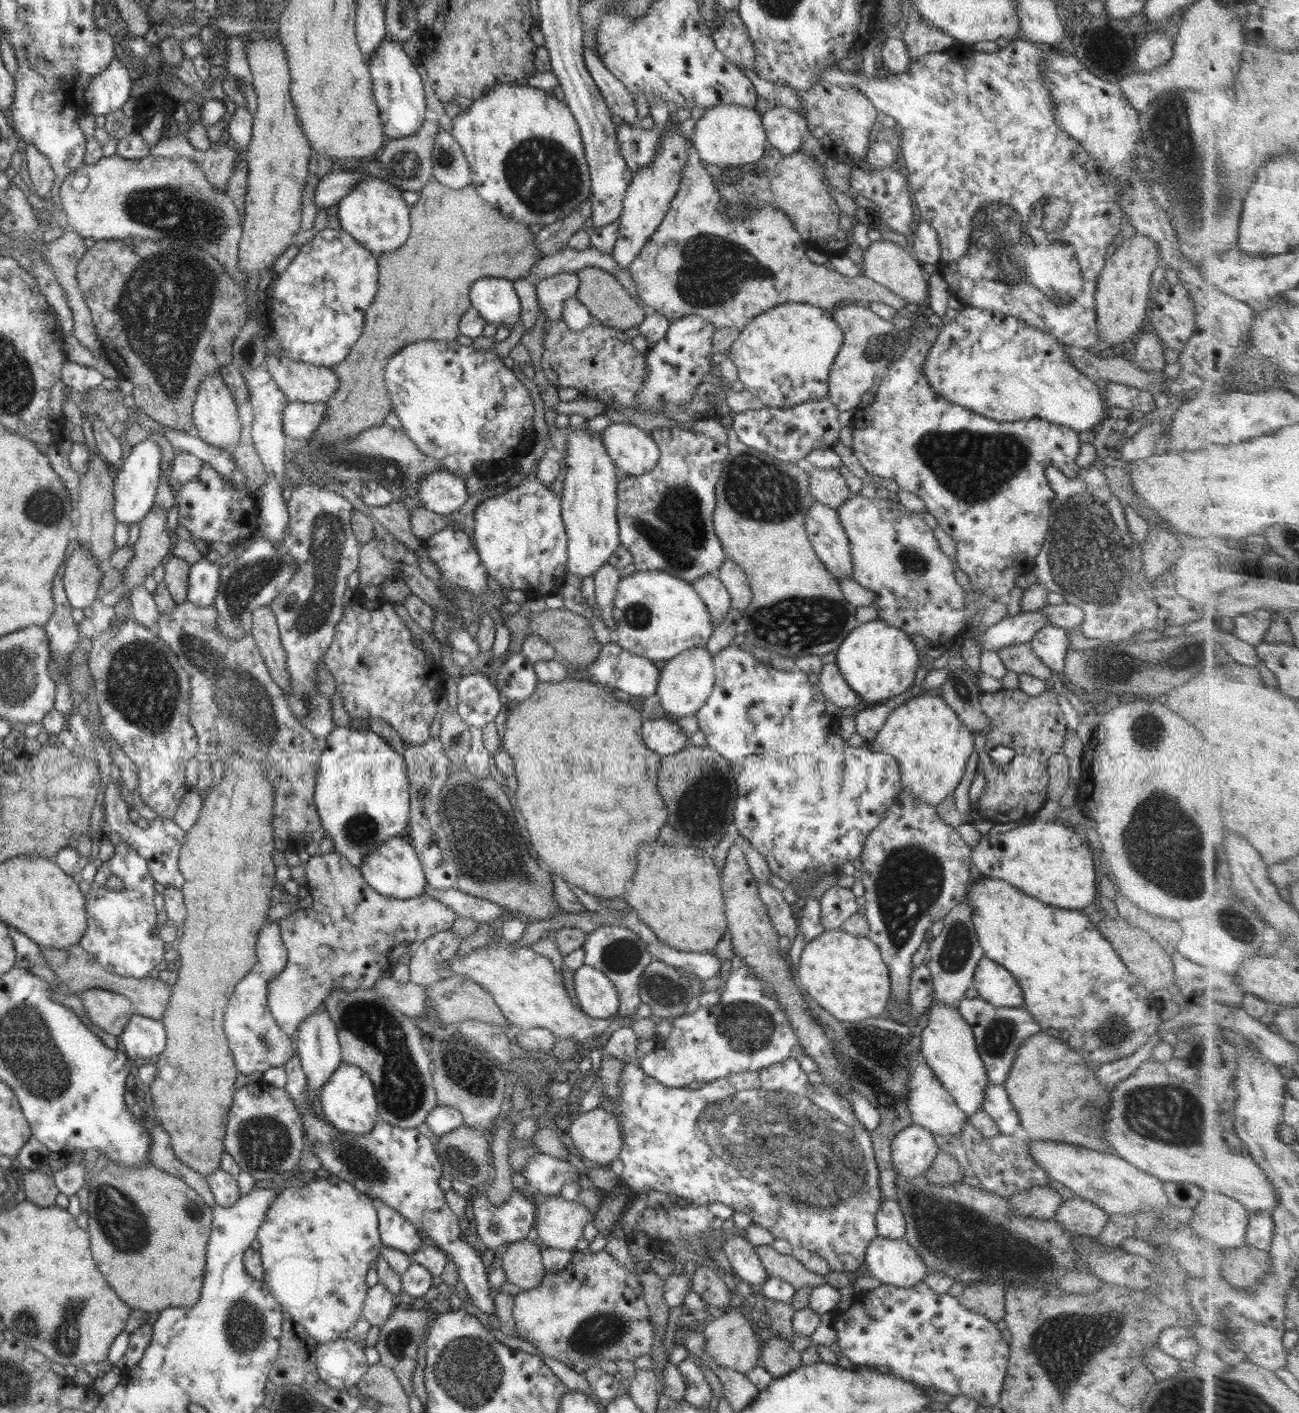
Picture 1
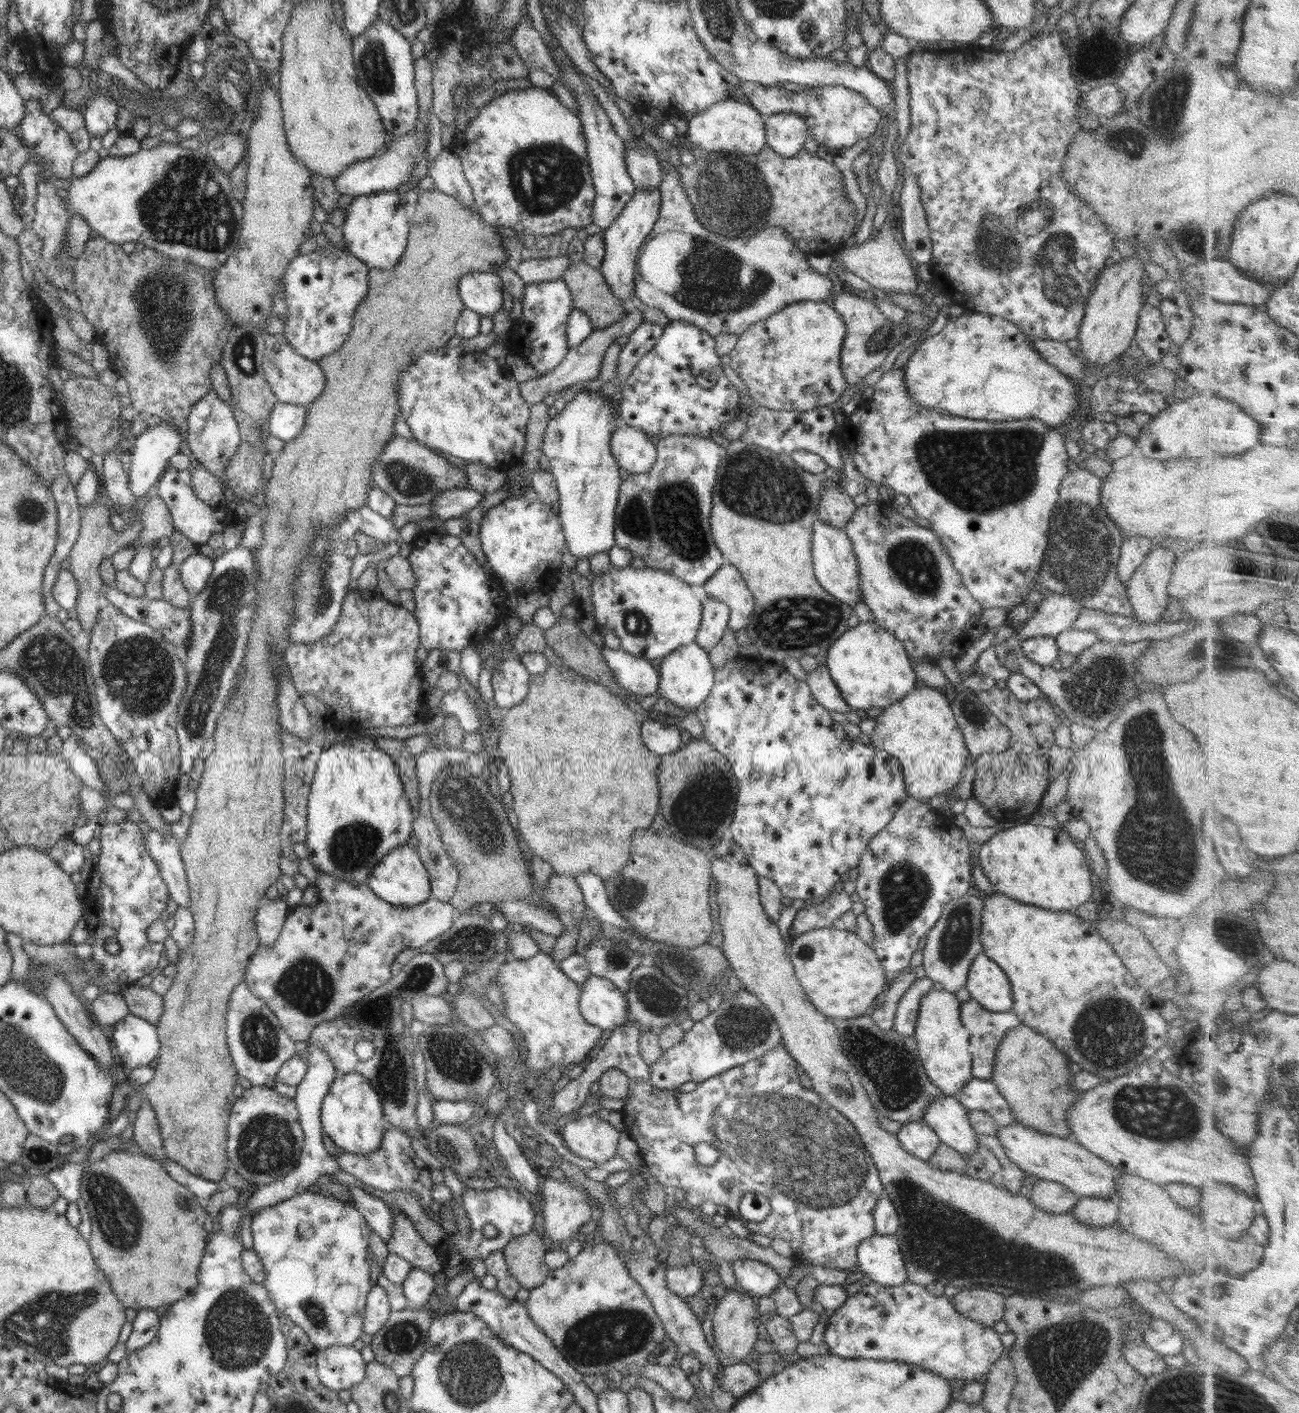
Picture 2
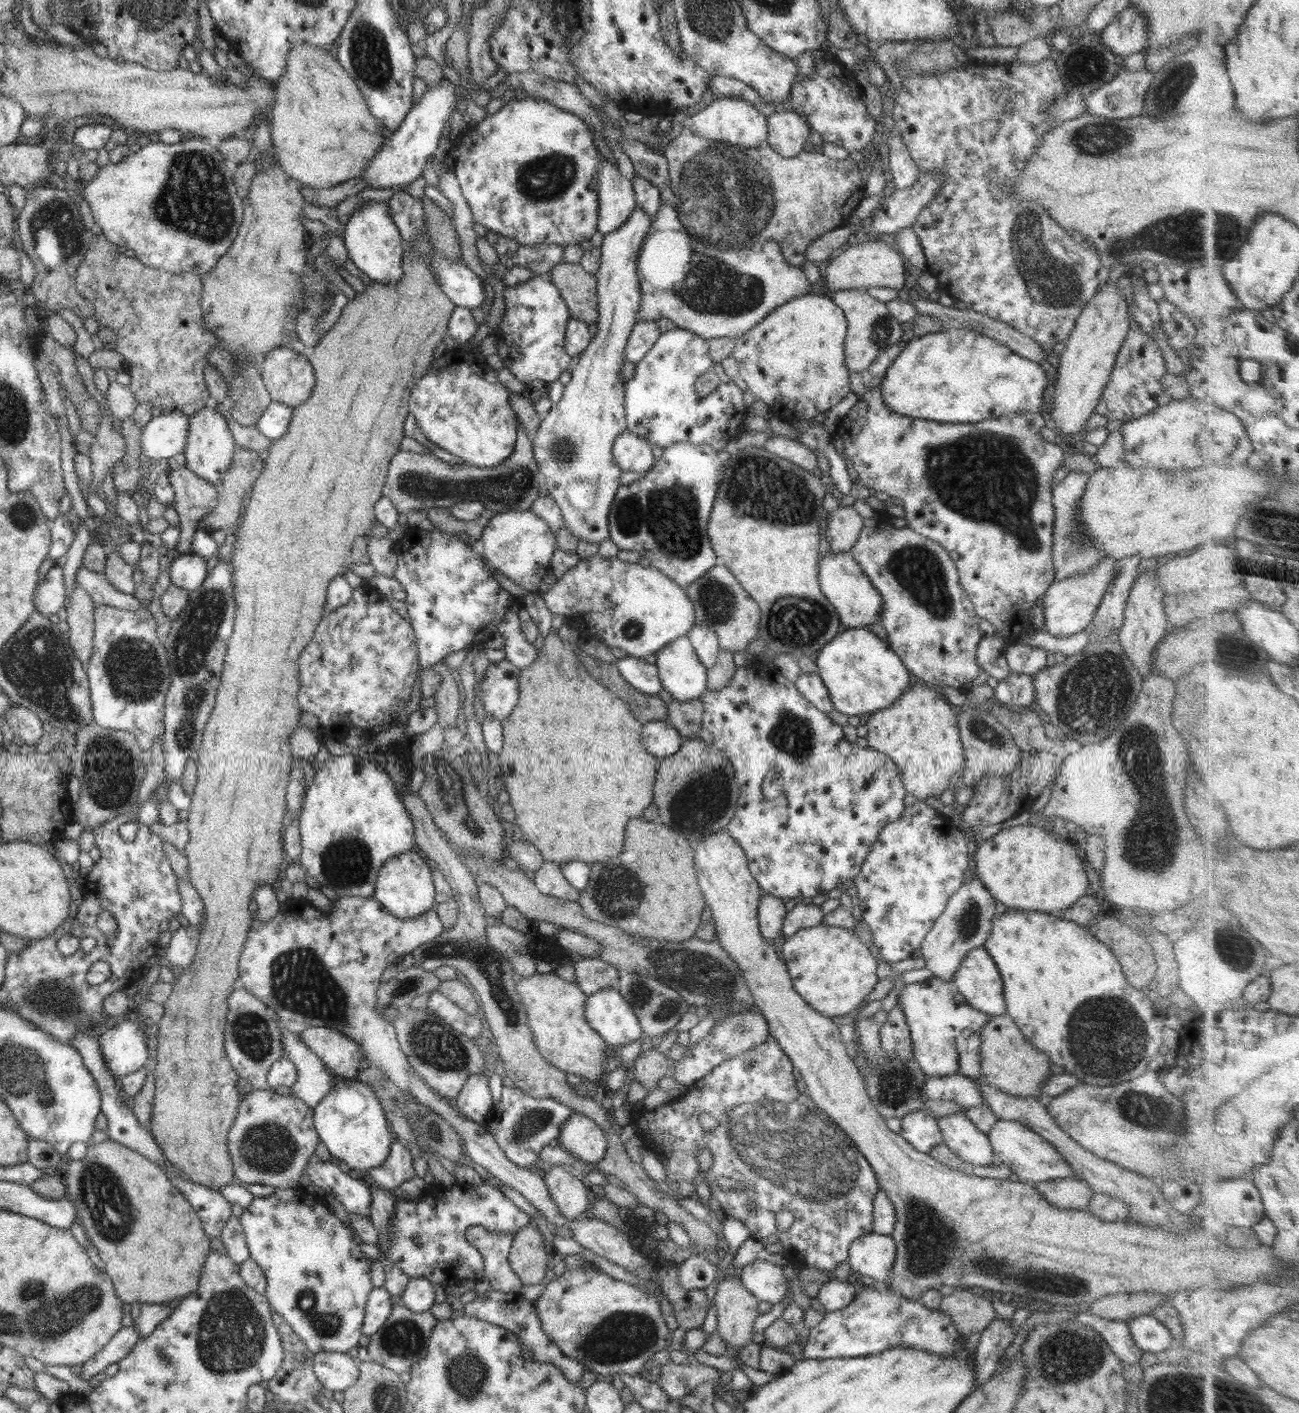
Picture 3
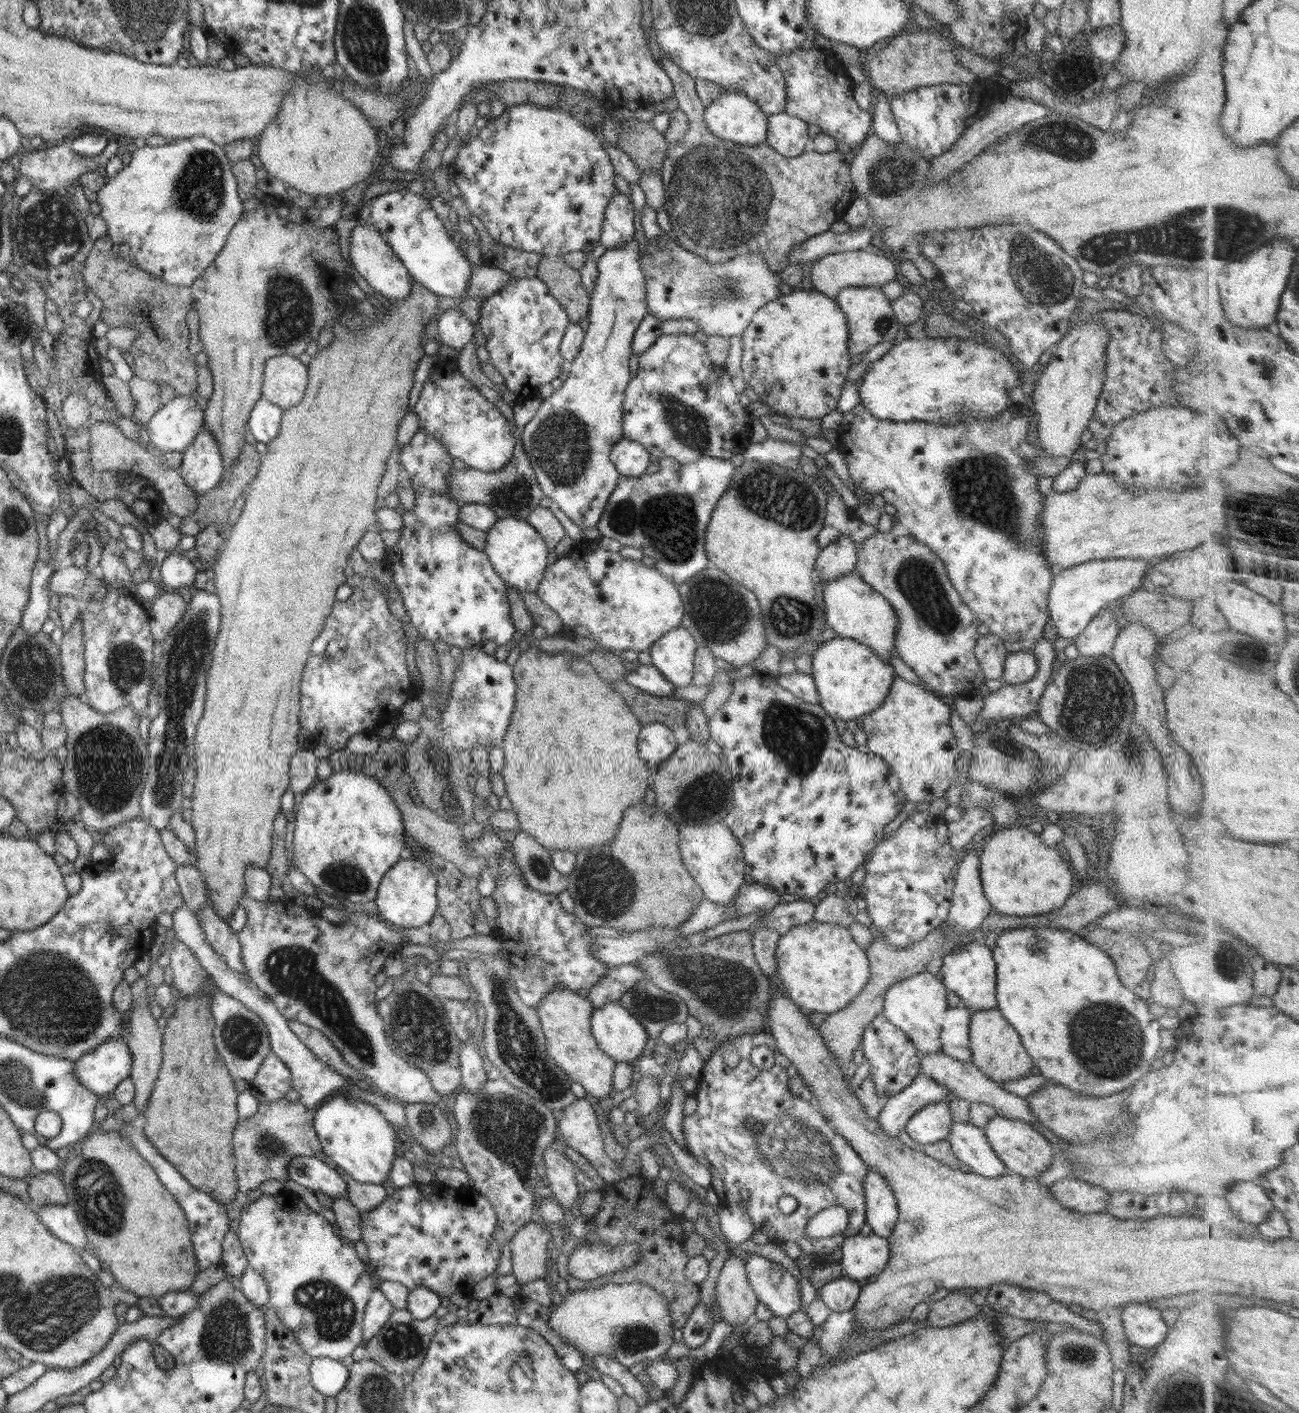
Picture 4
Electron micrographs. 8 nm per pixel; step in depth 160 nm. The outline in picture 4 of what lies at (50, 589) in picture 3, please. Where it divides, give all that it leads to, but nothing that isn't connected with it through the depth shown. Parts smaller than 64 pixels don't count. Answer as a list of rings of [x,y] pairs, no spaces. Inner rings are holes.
[[[38,559],[31,576],[30,598],[22,616],[22,629],[26,635],[34,635],[43,628],[50,614],[48,583],[54,569],[46,561]]]

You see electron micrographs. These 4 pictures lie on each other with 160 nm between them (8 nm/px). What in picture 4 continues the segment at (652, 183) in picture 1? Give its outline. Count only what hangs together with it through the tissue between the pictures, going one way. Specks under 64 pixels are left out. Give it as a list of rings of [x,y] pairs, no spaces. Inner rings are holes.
[[[634,236],[629,244],[622,248],[611,248],[597,258],[598,279],[587,314],[589,326],[582,346],[572,360],[569,376],[558,390],[542,401],[534,418],[520,430],[524,452],[527,452],[543,496],[552,498],[554,506],[581,528],[597,526],[621,477],[609,454],[612,447],[623,438],[623,402],[624,391],[631,379],[628,368],[633,353],[631,344],[640,321],[649,314],[644,274],[640,268],[641,256]]]

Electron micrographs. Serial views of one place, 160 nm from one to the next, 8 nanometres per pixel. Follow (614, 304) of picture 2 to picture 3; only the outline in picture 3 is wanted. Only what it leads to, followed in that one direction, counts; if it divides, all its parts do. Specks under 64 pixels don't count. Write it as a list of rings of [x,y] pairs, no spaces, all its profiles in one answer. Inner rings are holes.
[[[560,262],[546,275],[560,291],[572,317],[589,325],[597,322],[597,279],[586,273],[580,263]]]

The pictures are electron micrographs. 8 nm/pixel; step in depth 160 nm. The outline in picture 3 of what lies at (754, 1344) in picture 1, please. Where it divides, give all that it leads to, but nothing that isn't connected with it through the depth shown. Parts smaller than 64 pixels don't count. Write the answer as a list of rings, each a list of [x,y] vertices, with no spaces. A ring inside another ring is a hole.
[[[737,1274],[718,1284],[714,1302],[718,1334],[733,1348],[752,1342],[754,1321],[759,1315],[759,1300],[742,1284]]]

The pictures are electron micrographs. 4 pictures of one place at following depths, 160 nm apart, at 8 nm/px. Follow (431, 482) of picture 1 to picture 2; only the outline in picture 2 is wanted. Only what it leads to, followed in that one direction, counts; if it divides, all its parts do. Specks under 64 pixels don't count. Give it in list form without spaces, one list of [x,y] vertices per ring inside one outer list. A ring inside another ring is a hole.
[[[470,486],[451,488],[441,492],[428,506],[441,520],[458,518],[476,508],[485,495]]]

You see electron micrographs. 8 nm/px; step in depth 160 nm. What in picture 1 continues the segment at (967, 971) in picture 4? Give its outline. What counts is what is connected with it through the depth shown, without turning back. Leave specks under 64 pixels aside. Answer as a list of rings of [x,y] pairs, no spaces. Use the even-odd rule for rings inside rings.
[[[982,957],[974,971],[972,986],[992,1006],[1022,1007],[1023,992],[1017,980],[997,962]]]

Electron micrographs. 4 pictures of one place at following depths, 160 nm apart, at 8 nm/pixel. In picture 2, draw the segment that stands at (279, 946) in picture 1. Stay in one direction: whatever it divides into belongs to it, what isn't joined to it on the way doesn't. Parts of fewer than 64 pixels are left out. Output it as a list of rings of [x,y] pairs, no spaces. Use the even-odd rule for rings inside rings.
[[[264,898],[255,914],[256,932],[260,945],[272,946],[285,923],[288,906],[279,900]]]

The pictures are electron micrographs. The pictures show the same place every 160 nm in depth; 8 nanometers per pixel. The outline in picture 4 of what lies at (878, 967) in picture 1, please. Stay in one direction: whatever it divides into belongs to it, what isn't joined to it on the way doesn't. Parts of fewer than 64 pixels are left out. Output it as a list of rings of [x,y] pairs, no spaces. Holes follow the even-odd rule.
[[[812,919],[780,935],[776,947],[778,981],[798,1006],[830,1014],[842,1010],[858,996],[870,978],[865,950],[852,939],[847,927]]]

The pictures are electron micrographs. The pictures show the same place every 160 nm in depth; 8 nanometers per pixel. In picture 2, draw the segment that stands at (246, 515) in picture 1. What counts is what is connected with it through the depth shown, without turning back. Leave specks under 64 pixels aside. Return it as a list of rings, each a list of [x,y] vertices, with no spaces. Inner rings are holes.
[[[167,468],[157,482],[158,495],[166,503],[172,517],[175,530],[181,532],[196,545],[206,544],[208,538],[216,532],[223,532],[224,528],[233,521],[240,521],[225,503],[225,506],[210,506],[200,500],[191,487],[191,472],[189,469],[176,470]]]

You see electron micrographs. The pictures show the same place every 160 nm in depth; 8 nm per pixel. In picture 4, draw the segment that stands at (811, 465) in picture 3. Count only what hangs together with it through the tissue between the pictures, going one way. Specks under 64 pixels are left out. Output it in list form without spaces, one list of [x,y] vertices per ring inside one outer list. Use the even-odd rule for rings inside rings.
[[[767,439],[750,443],[744,450],[744,460],[757,460],[762,464],[777,464],[784,468],[800,469],[801,445],[797,442]]]

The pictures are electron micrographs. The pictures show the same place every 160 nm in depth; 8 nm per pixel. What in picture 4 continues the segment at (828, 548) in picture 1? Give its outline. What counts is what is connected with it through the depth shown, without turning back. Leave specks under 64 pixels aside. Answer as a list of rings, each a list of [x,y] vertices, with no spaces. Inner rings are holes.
[[[855,571],[840,578],[829,580],[823,585],[826,624],[830,627],[829,635],[840,638],[854,638],[854,641],[870,647],[880,661],[889,663],[890,657],[897,655],[894,648],[896,633],[896,614],[893,606],[877,590],[874,590]]]

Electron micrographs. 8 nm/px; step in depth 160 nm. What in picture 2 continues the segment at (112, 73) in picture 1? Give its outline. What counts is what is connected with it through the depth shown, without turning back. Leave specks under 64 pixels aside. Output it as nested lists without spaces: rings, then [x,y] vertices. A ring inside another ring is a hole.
[[[99,89],[98,93],[88,101],[84,122],[88,137],[102,138],[111,128],[115,128],[118,109],[116,100],[110,92]]]

